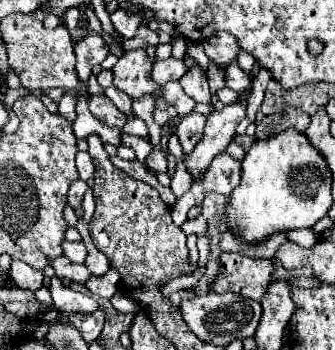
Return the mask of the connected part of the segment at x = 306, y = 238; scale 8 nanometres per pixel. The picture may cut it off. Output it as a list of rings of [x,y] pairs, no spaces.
[[[310,228],[288,231],[287,239],[294,240],[302,248],[310,248],[317,242],[317,236]]]

